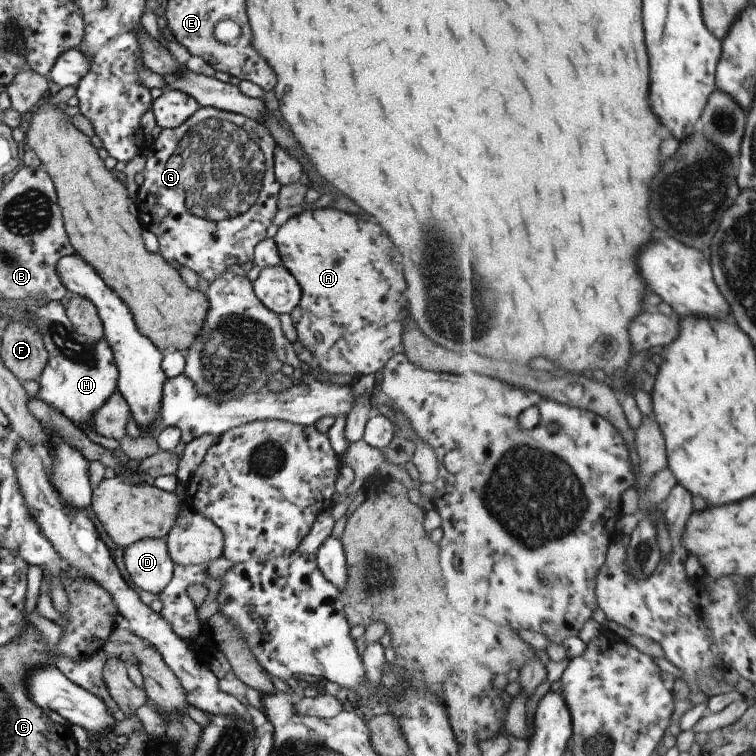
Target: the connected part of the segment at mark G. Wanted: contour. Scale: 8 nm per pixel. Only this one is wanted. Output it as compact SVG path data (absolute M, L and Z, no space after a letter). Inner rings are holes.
M199 107L193 116L187 118L183 124L174 129L162 129L159 136L152 140L149 146L141 149L140 153L145 158L145 164L141 174L143 182L137 187L133 198L132 210L143 230L149 230L157 238L157 250L163 260L173 268L178 270L180 267L187 267L193 270L197 276L211 284L219 274L229 271L231 265L241 265L245 262L252 262L253 249L261 240L265 239L265 230L271 224L275 212L277 212L277 197L281 184L273 176L272 154L274 150L274 140L271 134L263 126L253 119L245 118L240 114L233 114L216 108Z

